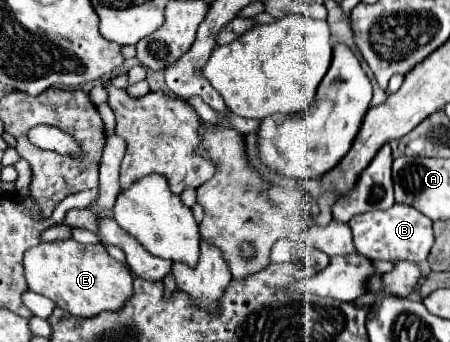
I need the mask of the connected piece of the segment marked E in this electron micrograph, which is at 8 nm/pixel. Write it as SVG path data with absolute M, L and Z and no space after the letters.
M72 238L40 242L24 256L24 276L28 288L56 302L58 308L90 318L102 310L118 310L132 296L132 276L126 264L116 262L104 244L80 244Z

